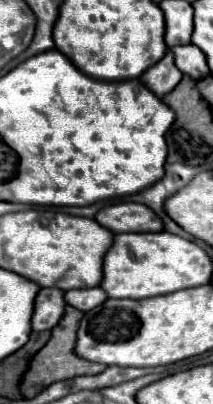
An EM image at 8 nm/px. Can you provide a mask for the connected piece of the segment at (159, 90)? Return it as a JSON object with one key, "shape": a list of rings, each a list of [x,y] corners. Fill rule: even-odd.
{"shape":[[[167,53],[159,63],[155,63],[151,69],[147,69],[139,81],[143,81],[143,85],[147,85],[147,89],[151,89],[157,97],[165,97],[169,91],[175,89],[175,85],[181,81],[183,73],[175,67],[173,63],[173,55]]]}

